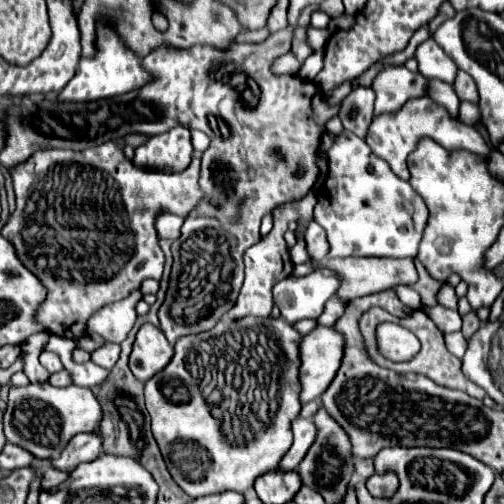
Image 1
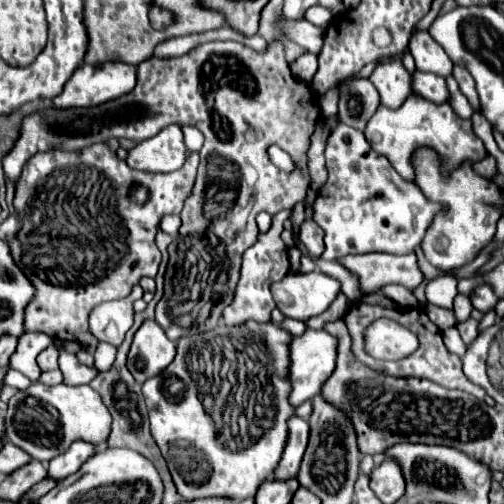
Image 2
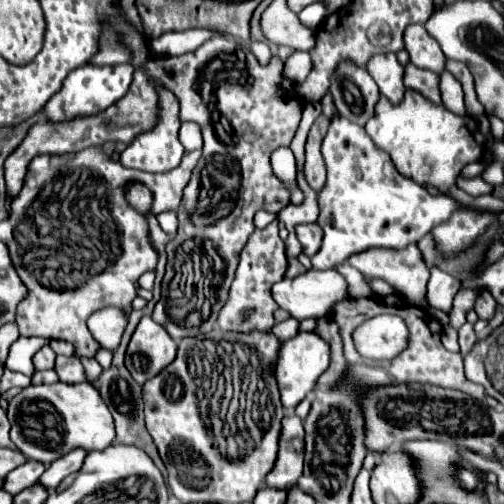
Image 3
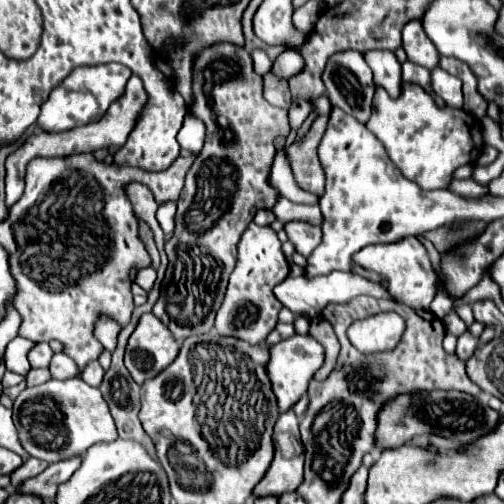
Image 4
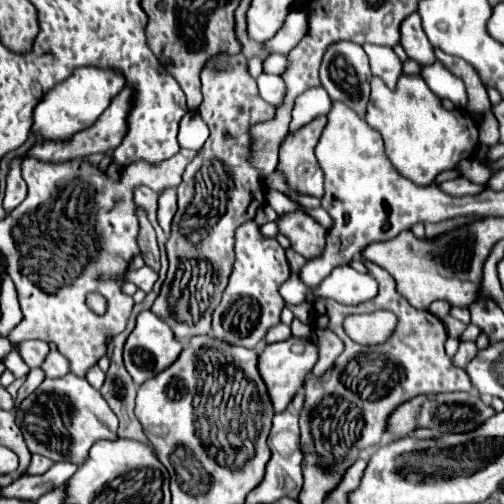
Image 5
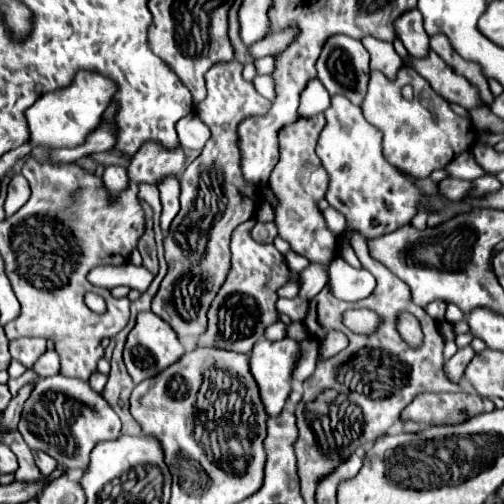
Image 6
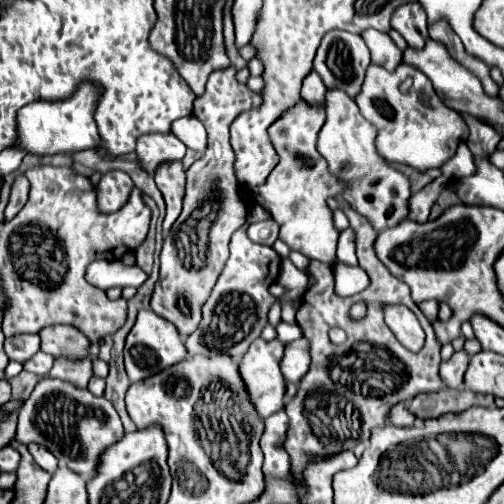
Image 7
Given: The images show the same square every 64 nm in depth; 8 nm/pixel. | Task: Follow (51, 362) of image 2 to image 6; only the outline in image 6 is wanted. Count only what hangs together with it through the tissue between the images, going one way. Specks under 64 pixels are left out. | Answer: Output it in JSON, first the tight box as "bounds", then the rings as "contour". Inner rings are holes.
{"bounds":[10,338,46,368],"contour":[[[20,338],[10,342],[12,358],[20,360],[26,368],[32,368],[34,362],[46,352],[46,340],[40,338]]]}

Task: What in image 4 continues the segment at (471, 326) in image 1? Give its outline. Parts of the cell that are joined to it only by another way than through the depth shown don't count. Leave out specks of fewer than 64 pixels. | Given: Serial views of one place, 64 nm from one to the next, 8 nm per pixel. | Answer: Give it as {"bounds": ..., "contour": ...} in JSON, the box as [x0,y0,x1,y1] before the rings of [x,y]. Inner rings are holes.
{"bounds":[456,330,478,360],"contour":[[[466,330],[462,336],[458,336],[456,354],[458,354],[462,360],[468,360],[468,358],[472,356],[472,352],[476,350],[476,346],[478,346],[478,338],[474,338],[474,336]]]}

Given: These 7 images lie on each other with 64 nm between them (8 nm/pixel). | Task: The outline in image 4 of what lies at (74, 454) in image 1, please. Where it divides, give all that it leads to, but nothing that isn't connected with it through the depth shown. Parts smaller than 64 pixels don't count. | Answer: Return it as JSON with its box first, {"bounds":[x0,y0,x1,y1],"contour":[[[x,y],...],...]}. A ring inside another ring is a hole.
{"bounds":[20,456,82,498],"contour":[[[72,456],[68,460],[54,462],[40,476],[28,480],[28,484],[24,484],[24,488],[20,488],[20,492],[38,494],[40,498],[52,498],[56,494],[56,488],[80,468],[80,462],[82,462],[80,456]]]}

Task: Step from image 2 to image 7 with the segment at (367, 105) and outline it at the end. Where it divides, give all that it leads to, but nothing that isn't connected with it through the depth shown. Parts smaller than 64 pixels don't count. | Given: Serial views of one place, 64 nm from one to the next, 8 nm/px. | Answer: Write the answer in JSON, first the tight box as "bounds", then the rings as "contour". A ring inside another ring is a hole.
{"bounds":[314,30,370,98],"contour":[[[344,30],[328,32],[328,36],[324,36],[324,40],[318,48],[316,60],[314,60],[314,70],[320,74],[326,88],[340,88],[352,98],[356,98],[360,94],[368,66],[370,66],[370,52],[368,52],[362,36],[356,36],[356,34],[344,32]]]}

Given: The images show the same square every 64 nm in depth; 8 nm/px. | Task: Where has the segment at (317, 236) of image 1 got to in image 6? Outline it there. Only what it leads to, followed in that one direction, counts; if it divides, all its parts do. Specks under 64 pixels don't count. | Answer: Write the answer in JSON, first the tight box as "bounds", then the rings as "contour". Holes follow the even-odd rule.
{"bounds":[270,114,336,264],"contour":[[[316,114],[312,118],[298,118],[288,124],[288,128],[280,130],[280,160],[270,176],[270,188],[278,196],[276,210],[276,226],[278,234],[288,240],[290,248],[310,262],[328,264],[332,260],[332,248],[336,246],[336,234],[328,230],[316,202],[324,198],[328,188],[328,174],[324,172],[320,158],[316,156],[316,140],[324,128],[324,114]]]}

